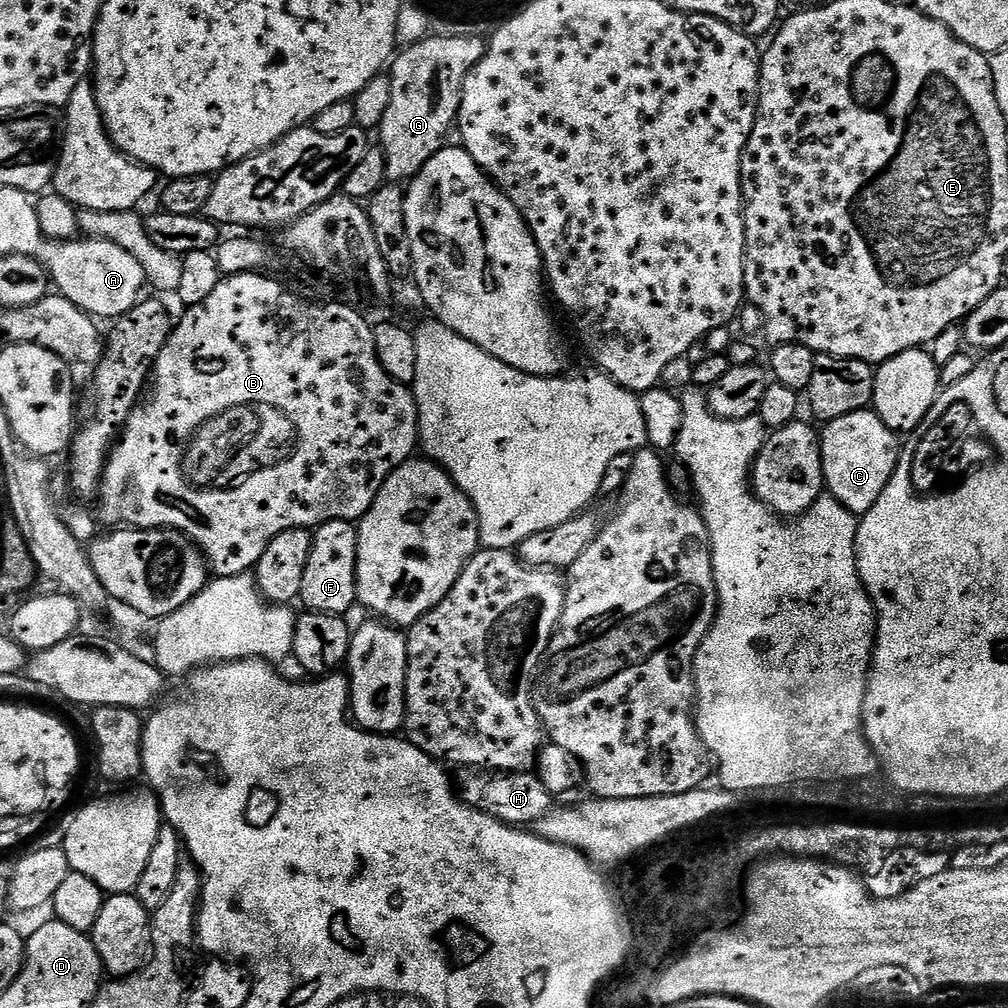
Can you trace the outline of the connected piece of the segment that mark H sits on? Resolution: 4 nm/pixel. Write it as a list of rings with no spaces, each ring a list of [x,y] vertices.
[[[464,770],[459,775],[460,777],[454,780],[454,784],[462,803],[482,814],[490,814],[490,818],[500,820],[503,824],[530,826],[542,818],[546,818],[546,814],[550,814],[554,807],[552,792],[546,790],[546,786],[540,781],[540,777],[535,771]]]

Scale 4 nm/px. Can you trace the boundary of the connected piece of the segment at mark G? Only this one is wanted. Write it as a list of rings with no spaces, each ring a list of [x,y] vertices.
[[[432,34],[422,42],[405,47],[391,61],[392,93],[390,94],[390,106],[386,109],[386,118],[382,118],[378,129],[378,135],[380,135],[378,144],[386,154],[386,170],[389,181],[411,181],[412,177],[420,173],[422,166],[426,166],[426,162],[430,162],[430,158],[434,158],[434,154],[445,147],[444,135],[451,128],[453,131],[460,115],[460,95],[464,92],[466,78],[473,66],[484,56],[485,47],[486,40],[482,37],[446,38]]]

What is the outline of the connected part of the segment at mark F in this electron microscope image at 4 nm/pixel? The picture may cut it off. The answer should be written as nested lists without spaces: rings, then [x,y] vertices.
[[[331,520],[315,529],[310,550],[310,562],[306,562],[306,574],[302,578],[302,590],[299,603],[305,604],[308,612],[321,612],[327,616],[344,616],[353,607],[357,607],[356,598],[356,563],[358,562],[357,525],[351,520]]]

